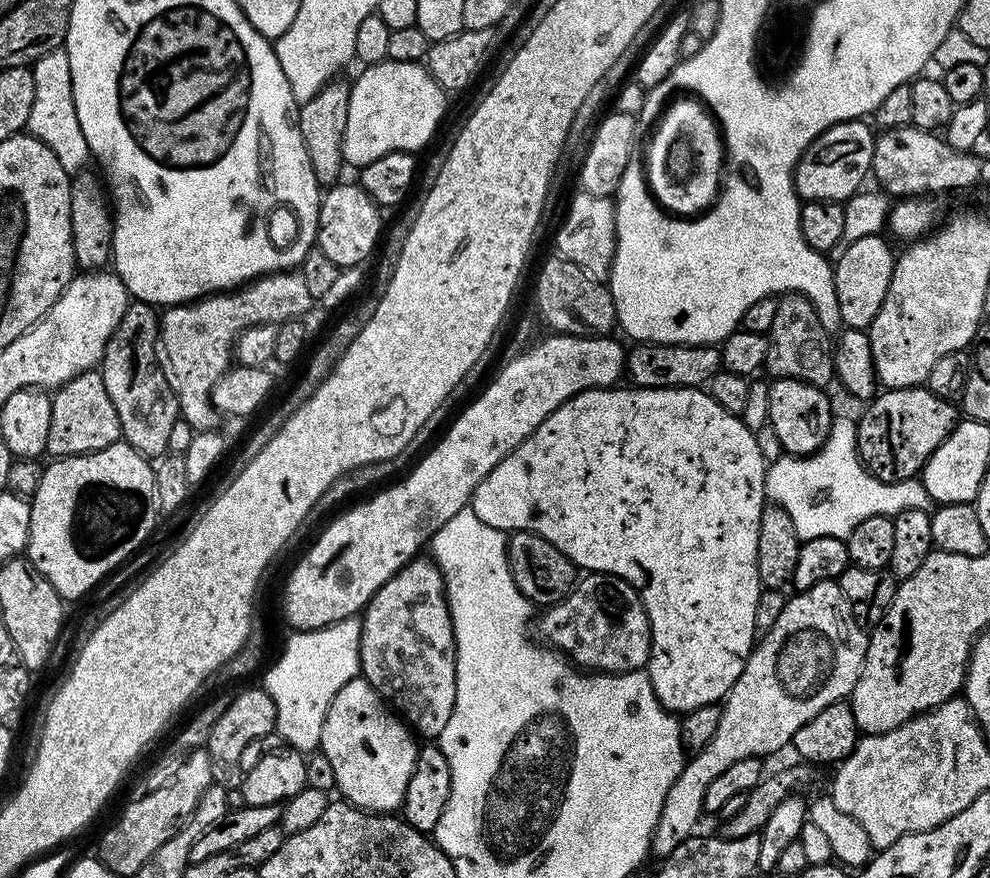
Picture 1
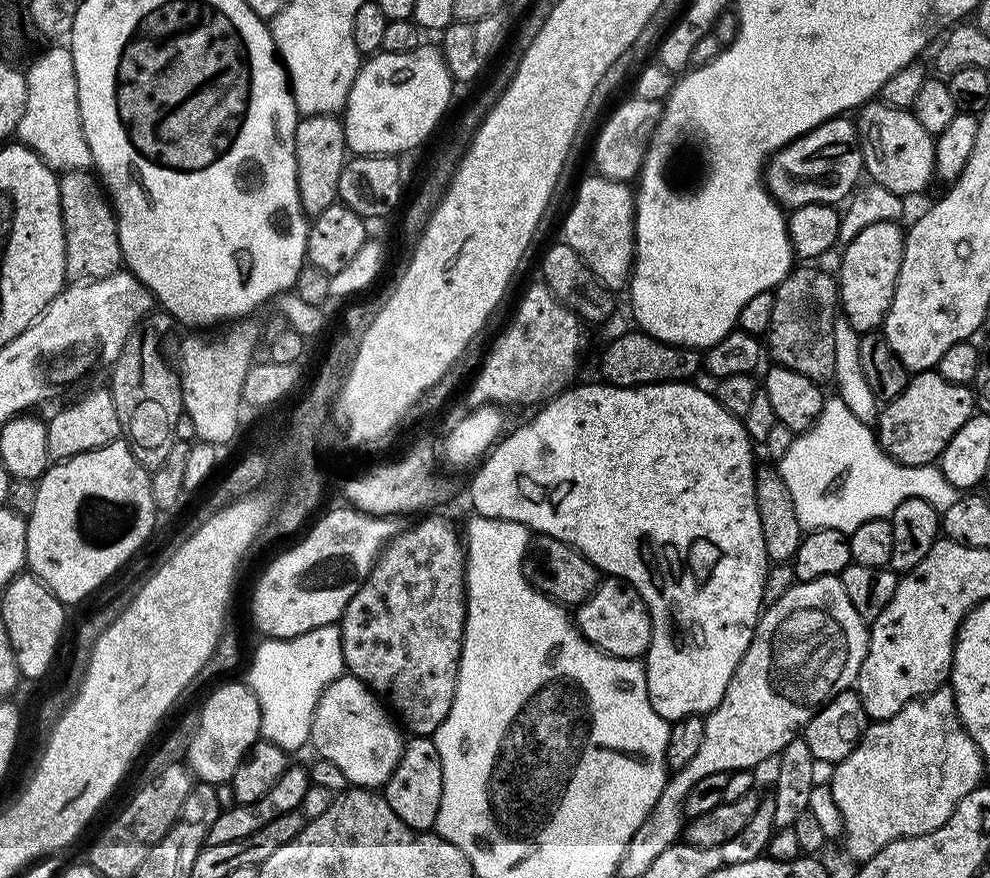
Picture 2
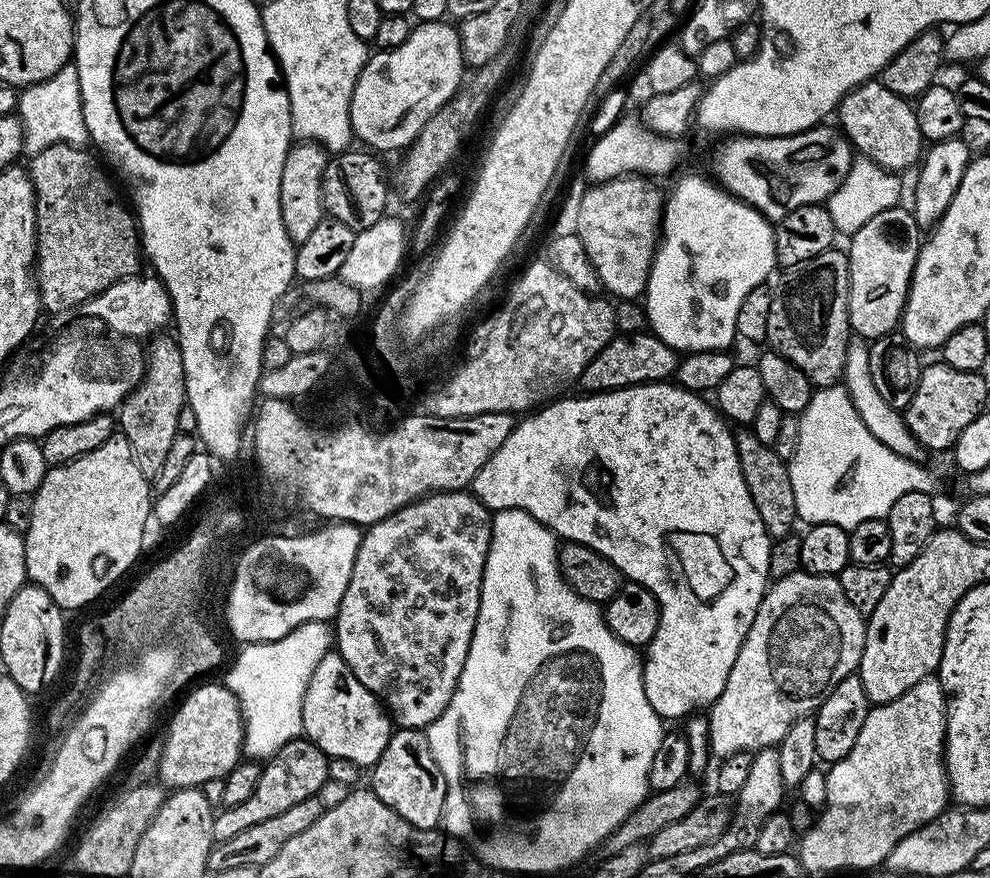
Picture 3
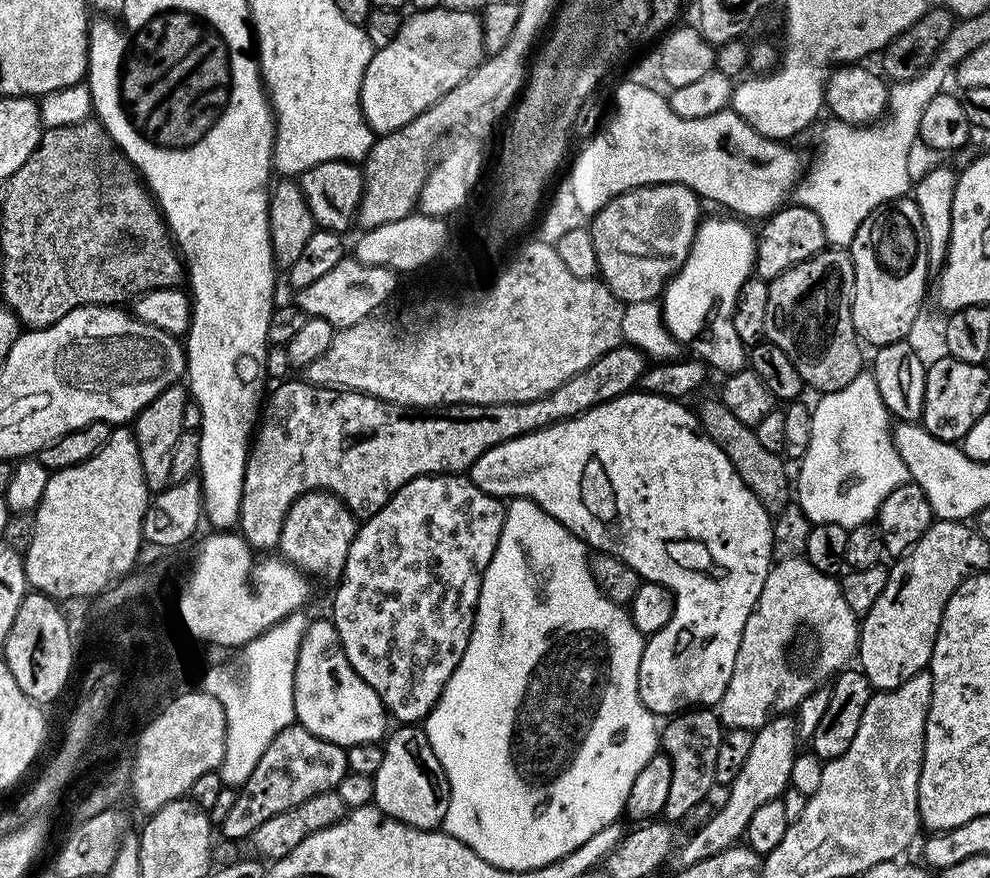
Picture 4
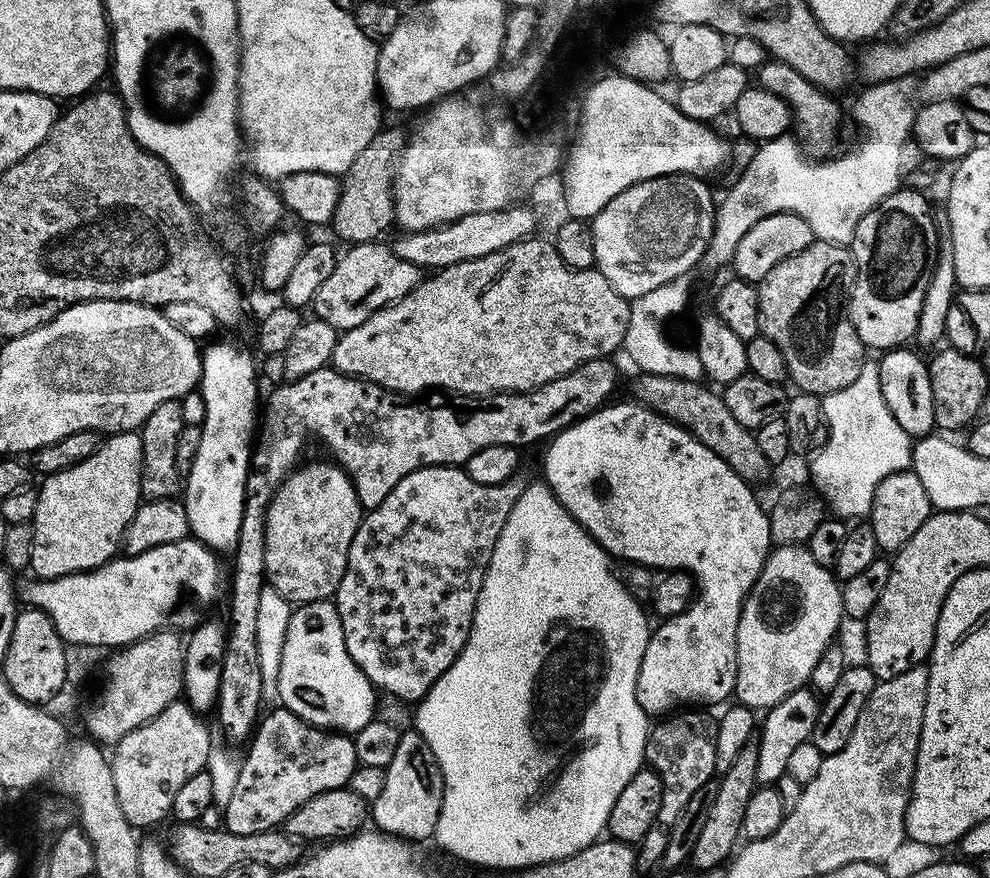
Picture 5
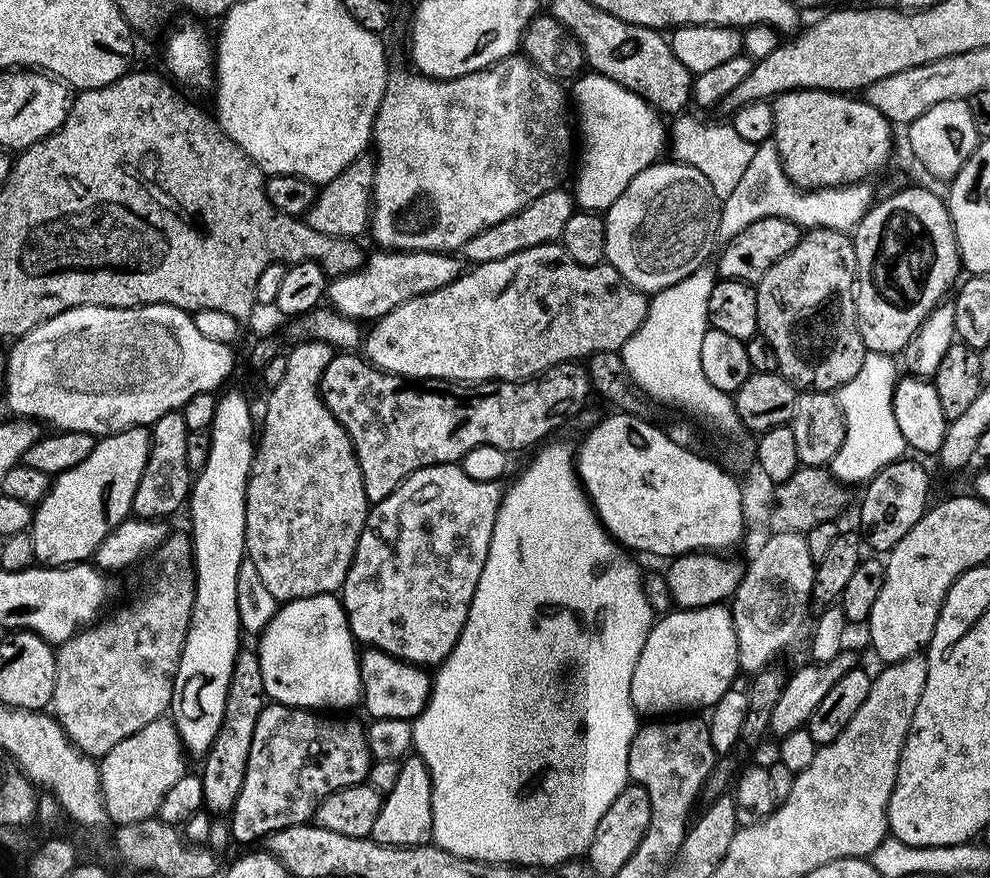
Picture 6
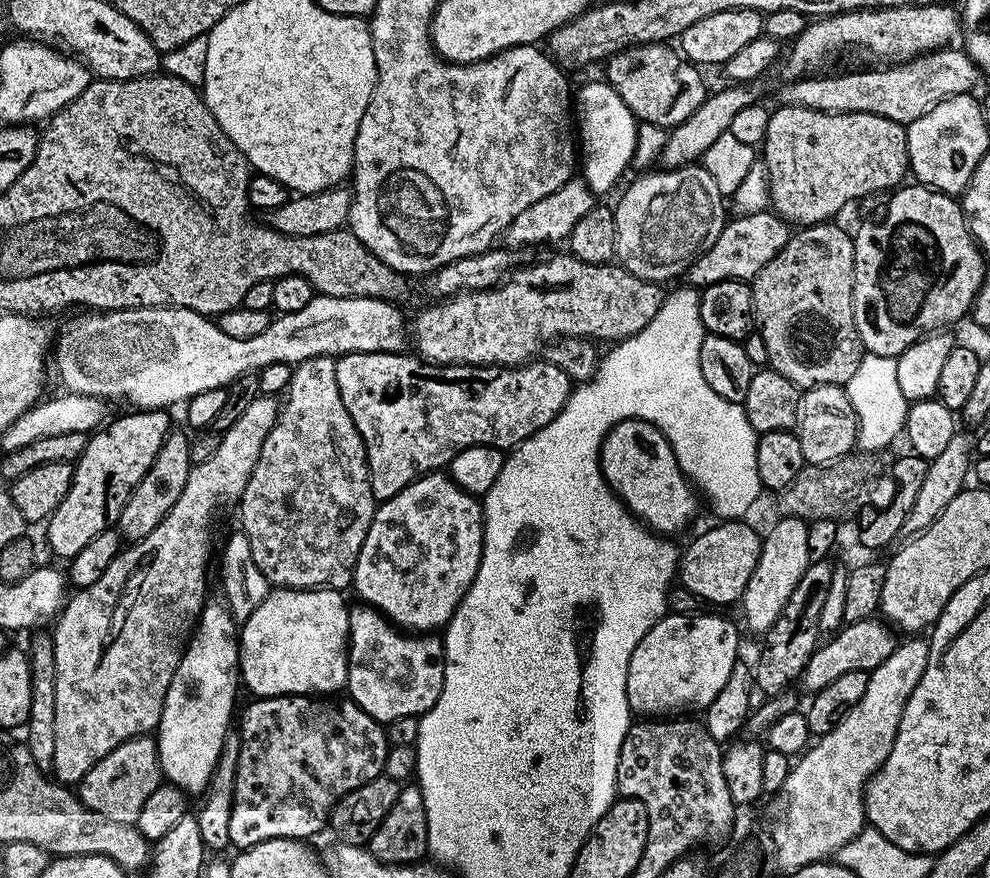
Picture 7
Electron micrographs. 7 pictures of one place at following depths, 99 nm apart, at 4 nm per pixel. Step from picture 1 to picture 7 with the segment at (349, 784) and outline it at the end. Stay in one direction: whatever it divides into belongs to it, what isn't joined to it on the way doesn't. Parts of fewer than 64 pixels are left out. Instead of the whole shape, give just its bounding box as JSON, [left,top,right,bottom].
[238,588,349,698]

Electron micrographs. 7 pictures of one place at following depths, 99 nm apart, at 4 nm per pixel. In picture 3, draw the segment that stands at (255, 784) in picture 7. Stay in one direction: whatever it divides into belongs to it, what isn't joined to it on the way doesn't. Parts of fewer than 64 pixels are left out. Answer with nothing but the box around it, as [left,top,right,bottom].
[212,738,329,844]

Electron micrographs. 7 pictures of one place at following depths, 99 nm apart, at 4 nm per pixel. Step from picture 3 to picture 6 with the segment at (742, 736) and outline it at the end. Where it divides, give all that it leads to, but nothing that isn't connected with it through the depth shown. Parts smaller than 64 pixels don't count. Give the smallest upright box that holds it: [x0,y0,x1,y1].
[730,532,816,674]

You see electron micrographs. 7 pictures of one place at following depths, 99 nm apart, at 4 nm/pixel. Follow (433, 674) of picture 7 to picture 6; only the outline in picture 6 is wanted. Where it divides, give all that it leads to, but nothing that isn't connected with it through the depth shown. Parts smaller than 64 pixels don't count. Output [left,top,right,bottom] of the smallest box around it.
[359,648,433,720]

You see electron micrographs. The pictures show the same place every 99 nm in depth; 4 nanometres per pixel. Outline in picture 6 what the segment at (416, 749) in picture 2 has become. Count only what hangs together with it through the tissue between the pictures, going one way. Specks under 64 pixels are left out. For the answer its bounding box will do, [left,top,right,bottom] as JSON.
[371,754,432,846]

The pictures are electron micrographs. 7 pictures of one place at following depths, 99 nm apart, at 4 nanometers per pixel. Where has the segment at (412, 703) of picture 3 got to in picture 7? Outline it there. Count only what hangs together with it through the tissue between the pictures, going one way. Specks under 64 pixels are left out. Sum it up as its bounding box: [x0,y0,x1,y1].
[351,470,483,634]

